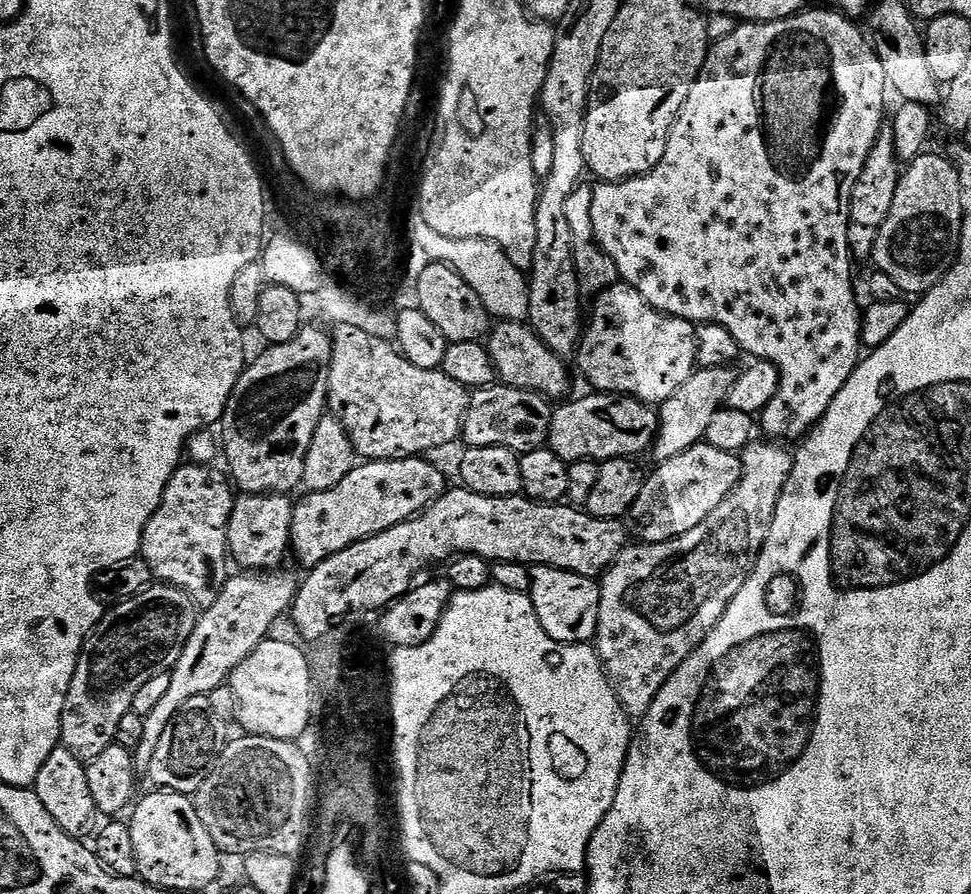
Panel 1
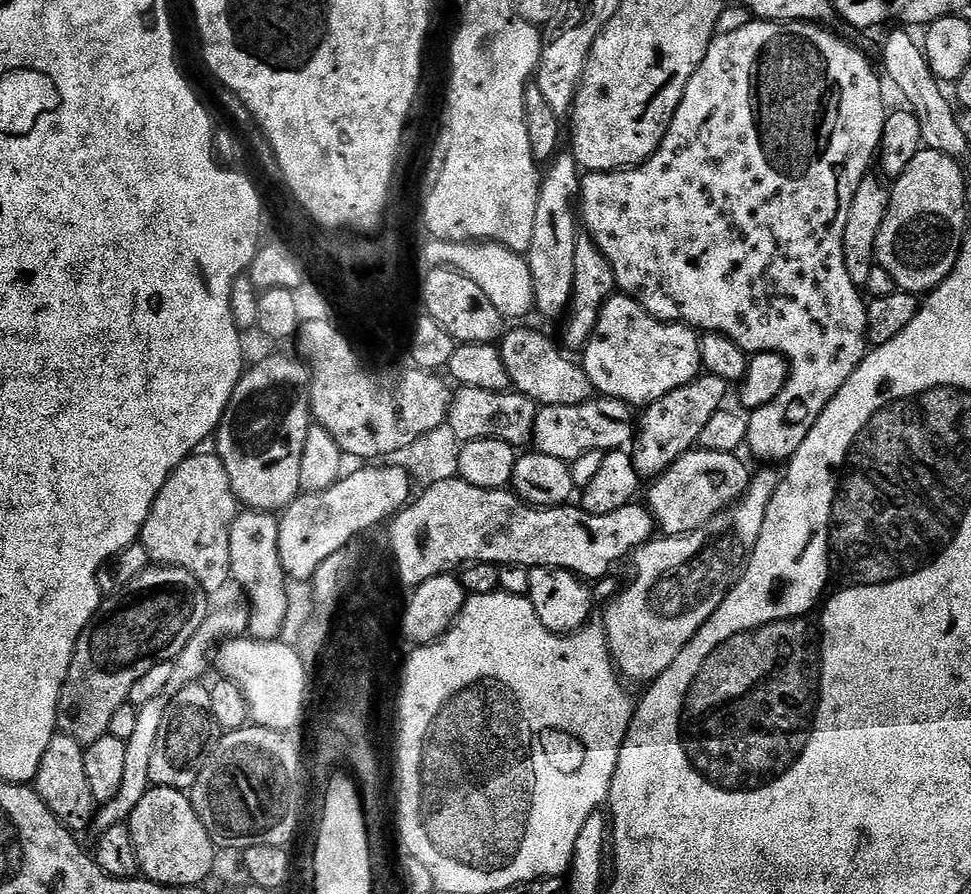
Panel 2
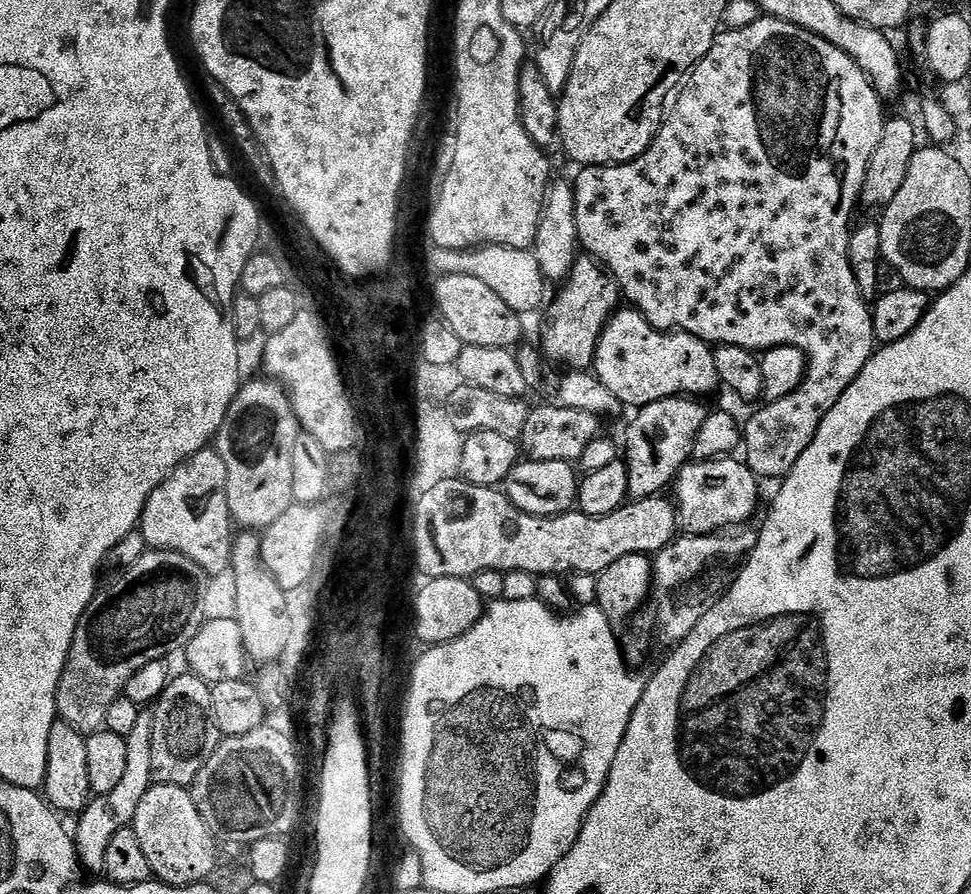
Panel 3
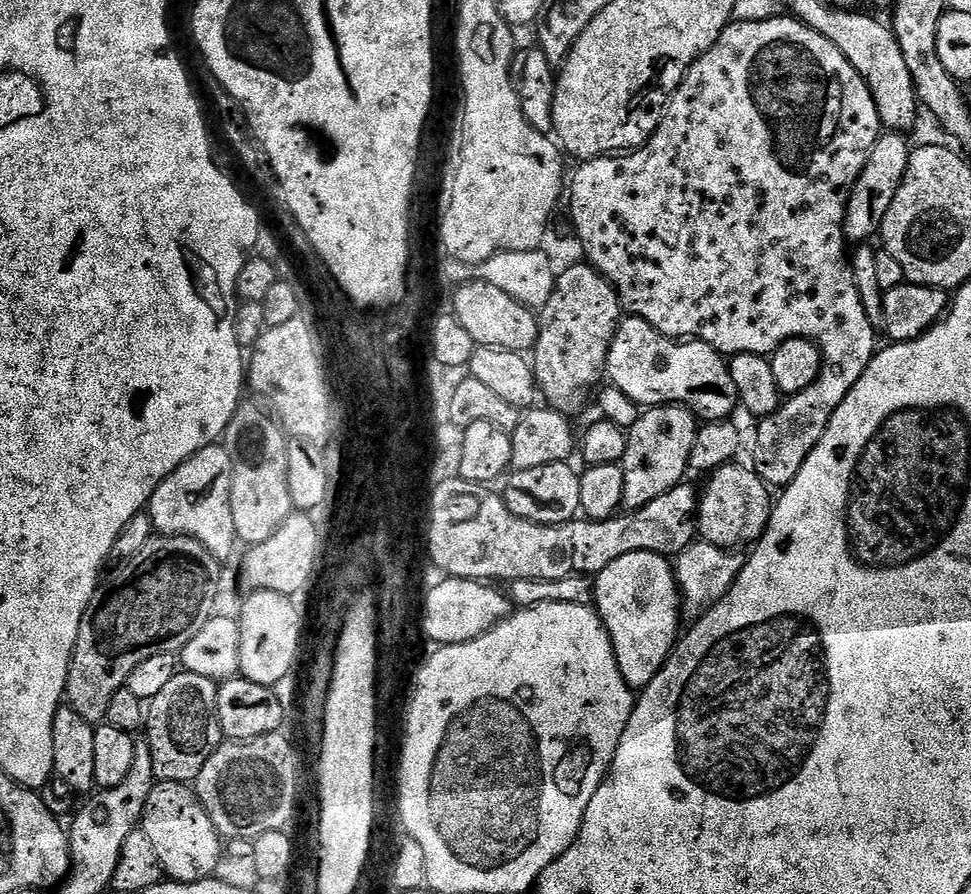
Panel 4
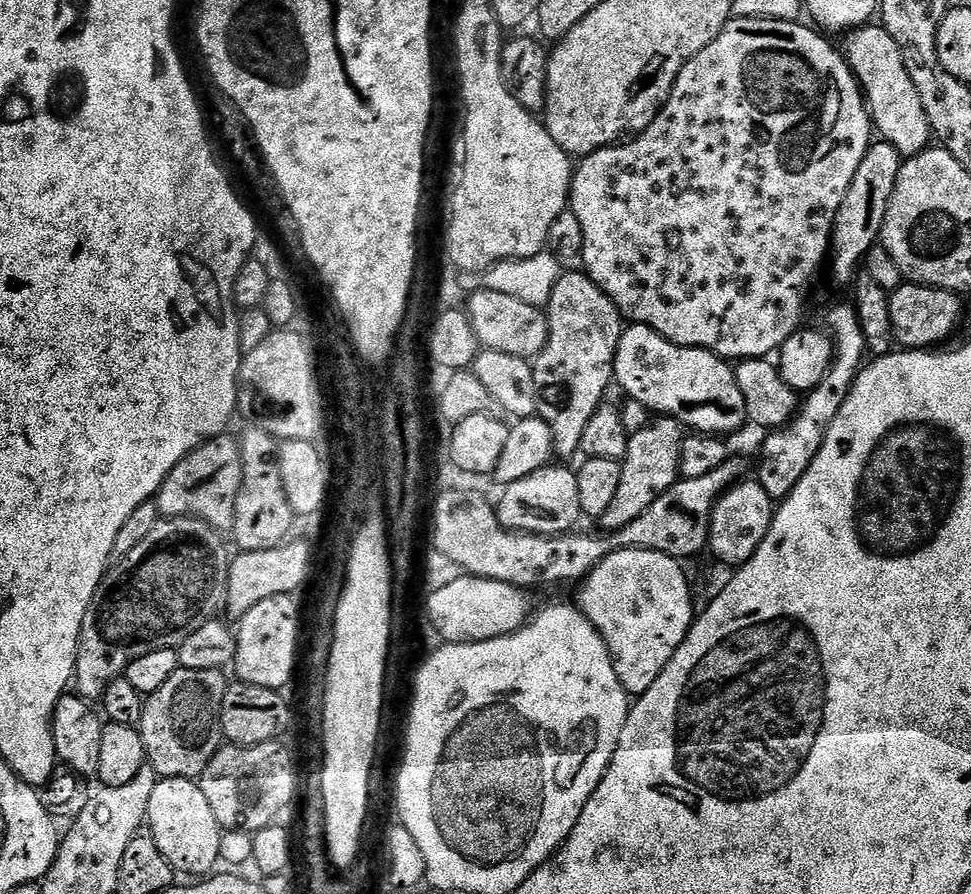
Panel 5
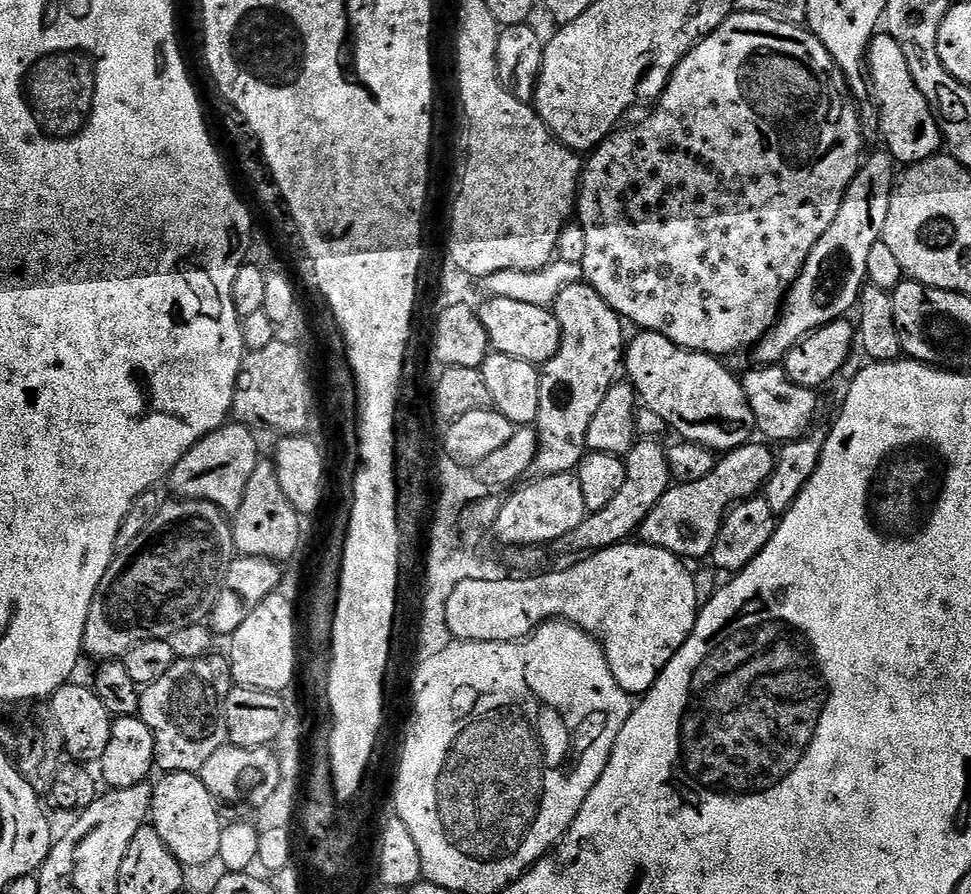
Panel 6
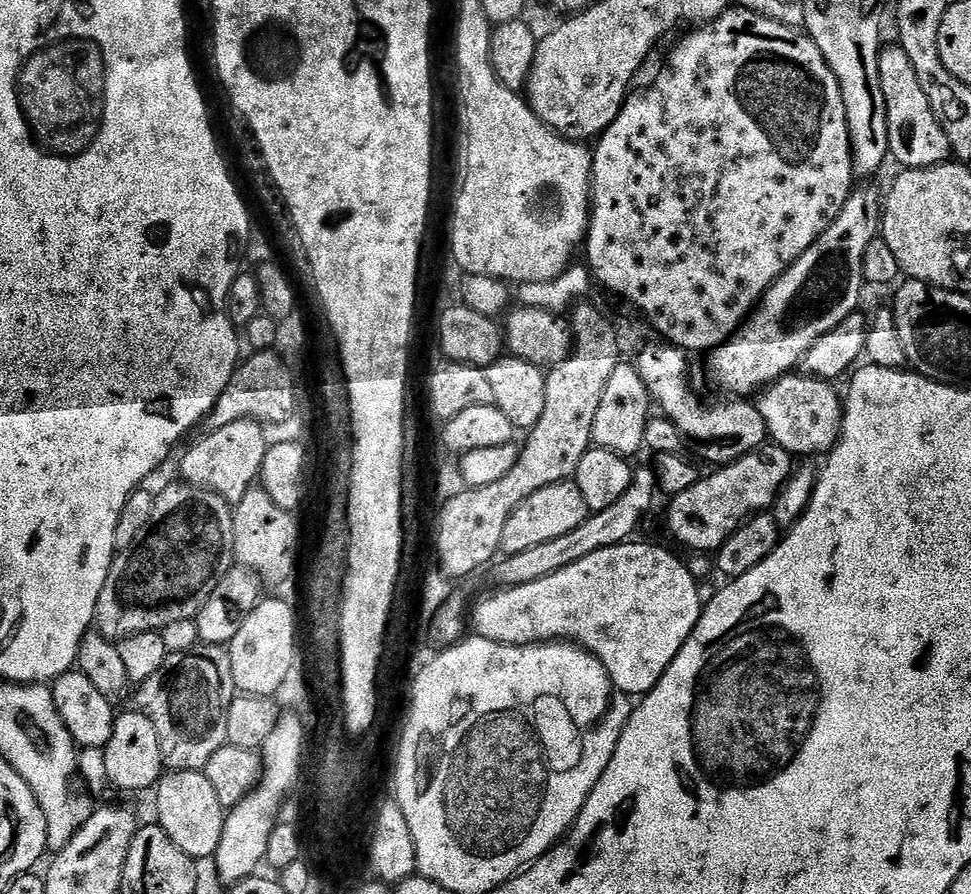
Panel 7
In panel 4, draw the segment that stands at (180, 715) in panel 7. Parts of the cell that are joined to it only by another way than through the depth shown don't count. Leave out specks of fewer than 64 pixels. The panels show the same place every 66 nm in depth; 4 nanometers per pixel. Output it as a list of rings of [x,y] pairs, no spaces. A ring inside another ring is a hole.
[[[180,670],[167,686],[147,701],[146,739],[157,781],[191,785],[202,766],[210,762],[210,754],[218,750],[225,737],[219,726],[217,687],[217,681],[202,674]]]

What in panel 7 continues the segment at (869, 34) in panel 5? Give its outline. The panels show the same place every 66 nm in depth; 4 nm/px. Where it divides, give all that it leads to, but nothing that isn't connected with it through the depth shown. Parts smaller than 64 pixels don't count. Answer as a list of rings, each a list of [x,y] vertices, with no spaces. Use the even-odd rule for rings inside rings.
[[[899,43],[881,47],[878,58],[878,74],[882,80],[882,98],[886,98],[886,126],[888,127],[888,155],[894,161],[897,160],[901,169],[933,168],[935,164],[945,163],[952,156],[952,147],[946,138],[946,134],[940,125],[940,119],[936,117],[936,109],[926,98],[922,86],[918,83],[918,74],[914,74],[914,66],[902,50]]]

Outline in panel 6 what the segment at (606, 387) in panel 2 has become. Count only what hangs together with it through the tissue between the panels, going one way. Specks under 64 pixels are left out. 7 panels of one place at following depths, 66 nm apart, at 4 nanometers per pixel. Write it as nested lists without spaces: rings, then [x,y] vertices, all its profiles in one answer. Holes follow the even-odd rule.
[[[640,330],[635,334],[633,340],[631,337],[627,341],[622,356],[623,375],[632,385],[639,403],[659,414],[680,440],[689,440],[723,454],[753,439],[756,432],[754,410],[750,410],[750,402],[746,402],[741,377],[735,376],[720,361],[723,359],[707,352],[679,348],[670,338],[657,332]]]

